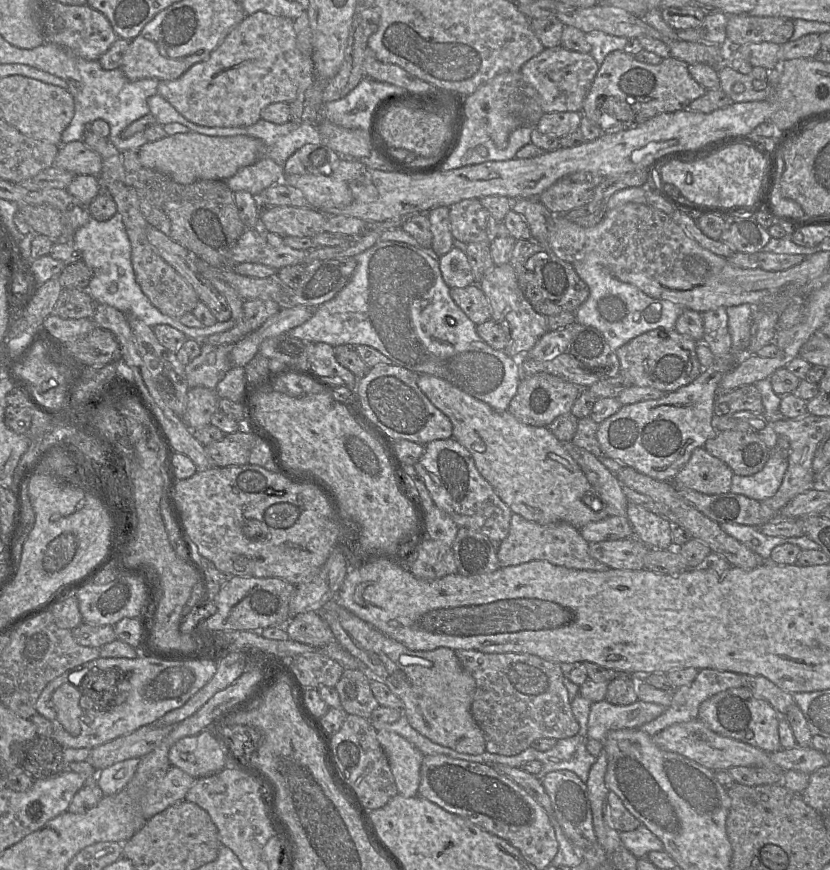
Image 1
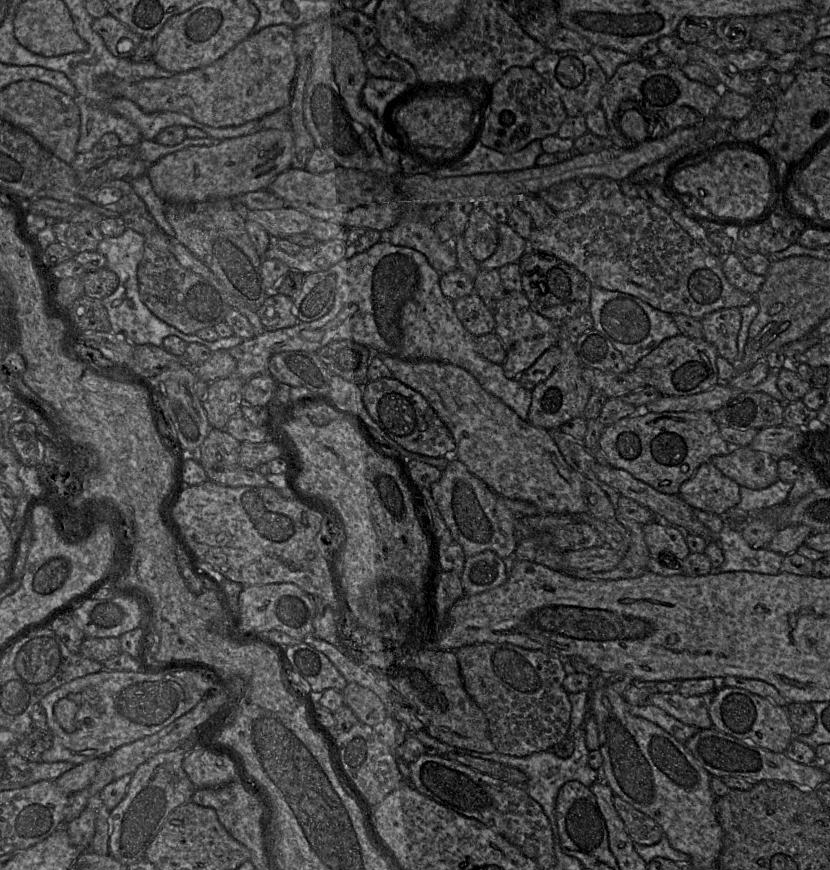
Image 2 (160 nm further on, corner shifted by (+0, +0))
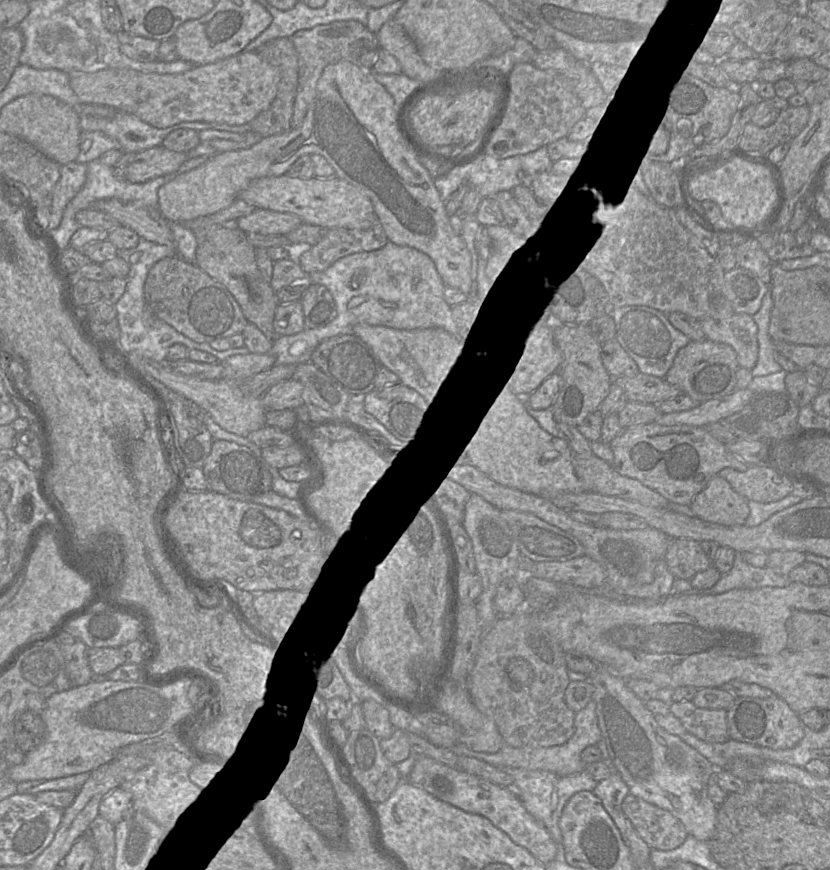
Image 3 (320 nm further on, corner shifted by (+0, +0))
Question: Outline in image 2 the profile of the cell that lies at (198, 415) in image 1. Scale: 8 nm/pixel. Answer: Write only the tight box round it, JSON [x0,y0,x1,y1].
[202,377,246,430]

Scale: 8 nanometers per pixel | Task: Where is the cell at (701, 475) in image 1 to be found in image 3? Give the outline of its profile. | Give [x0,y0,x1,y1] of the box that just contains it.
[689,475,750,526]

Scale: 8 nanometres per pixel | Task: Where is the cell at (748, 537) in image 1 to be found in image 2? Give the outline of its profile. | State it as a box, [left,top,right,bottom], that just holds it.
[717,521,784,575]

